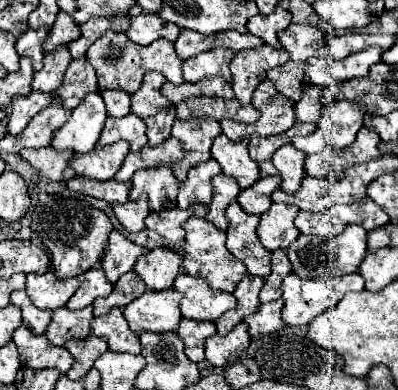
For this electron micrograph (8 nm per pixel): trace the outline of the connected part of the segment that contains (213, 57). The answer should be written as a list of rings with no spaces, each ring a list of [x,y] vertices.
[[[213,48],[211,52],[201,52],[199,56],[193,56],[191,60],[183,62],[183,76],[187,82],[199,82],[201,78],[219,74],[227,82],[231,82],[229,62],[233,60],[233,54],[235,52],[225,48]]]

